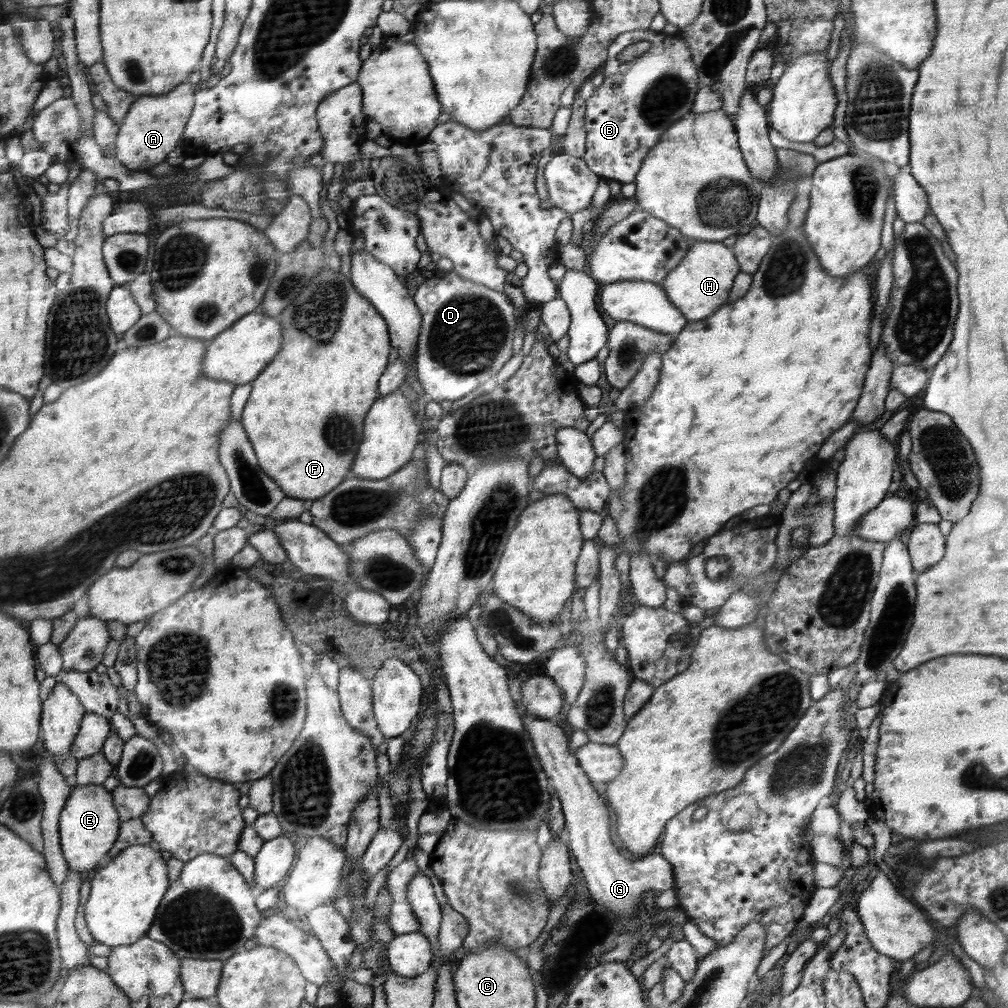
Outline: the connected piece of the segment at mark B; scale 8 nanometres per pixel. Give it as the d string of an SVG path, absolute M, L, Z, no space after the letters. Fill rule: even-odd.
M636 30L624 32L611 45L607 64L604 64L604 81L594 94L585 100L585 124L586 128L586 153L582 156L588 168L604 176L610 182L633 183L644 159L647 158L654 144L658 144L660 134L670 128L676 120L691 112L695 106L696 95L699 94L699 72L698 66L693 61L691 49L680 36L679 32L673 35L664 34L662 31ZM640 41L652 43L649 50L632 62L619 62L618 54L624 48Z

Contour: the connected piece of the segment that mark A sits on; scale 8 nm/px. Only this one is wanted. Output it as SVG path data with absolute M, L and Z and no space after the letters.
M188 80L167 95L143 96L132 105L117 137L117 156L128 168L149 172L164 161L179 157L181 143L196 108L197 85Z

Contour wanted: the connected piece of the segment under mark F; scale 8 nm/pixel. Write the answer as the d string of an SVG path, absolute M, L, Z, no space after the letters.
M324 267L315 278L304 287L304 291L296 298L292 305L284 309L277 318L282 326L282 347L278 354L266 365L266 368L251 382L252 391L247 400L243 412L243 423L248 431L248 440L254 446L255 455L260 468L269 478L276 481L281 492L290 498L300 498L311 503L314 499L320 499L328 495L334 488L339 487L342 482L349 477L352 463L355 462L356 455L359 454L359 446L363 442L363 426L367 418L370 406L376 400L376 388L378 388L378 378L383 376L384 366L388 362L390 354L390 342L388 340L387 321L378 309L356 290L352 284L350 274L344 276L338 271L332 271Z

